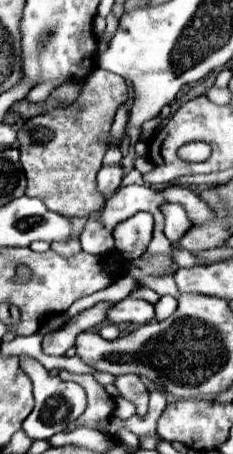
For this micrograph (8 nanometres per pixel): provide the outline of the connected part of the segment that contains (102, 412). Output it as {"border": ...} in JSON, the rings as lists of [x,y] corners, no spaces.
{"border":[[[59,371],[59,377],[63,381],[75,381],[79,383],[89,399],[87,411],[75,421],[75,425],[69,425],[69,431],[77,429],[77,427],[95,427],[101,419],[107,419],[113,411],[113,399],[111,395],[105,393],[105,389],[91,377],[91,375],[73,375],[69,371]]]}

